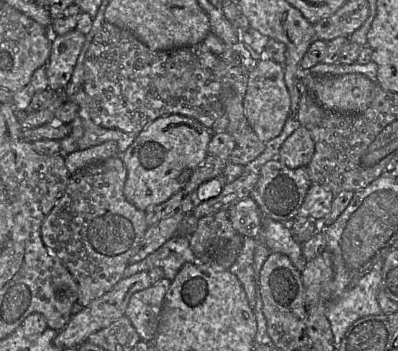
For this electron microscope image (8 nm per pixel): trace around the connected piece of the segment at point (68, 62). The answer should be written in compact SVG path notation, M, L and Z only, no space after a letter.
M77 29L63 35L52 35L52 45L45 65L48 89L62 91L71 80L85 35Z

